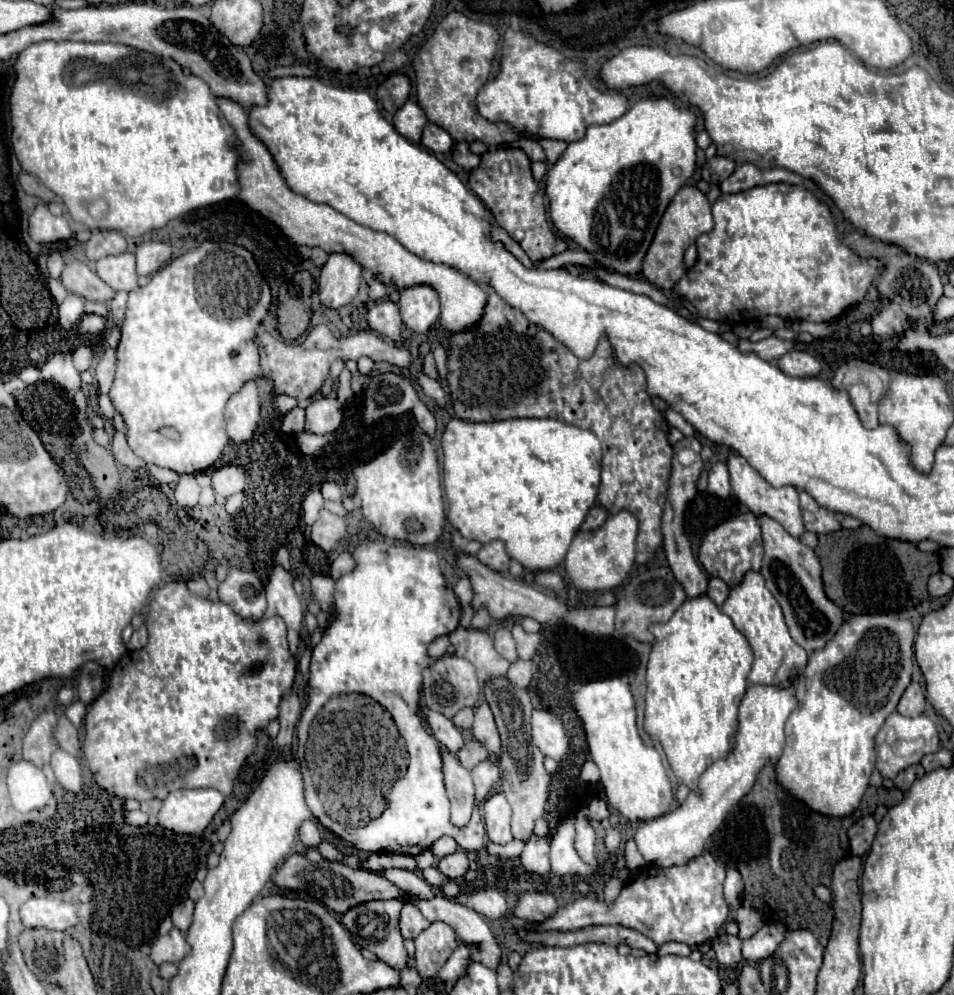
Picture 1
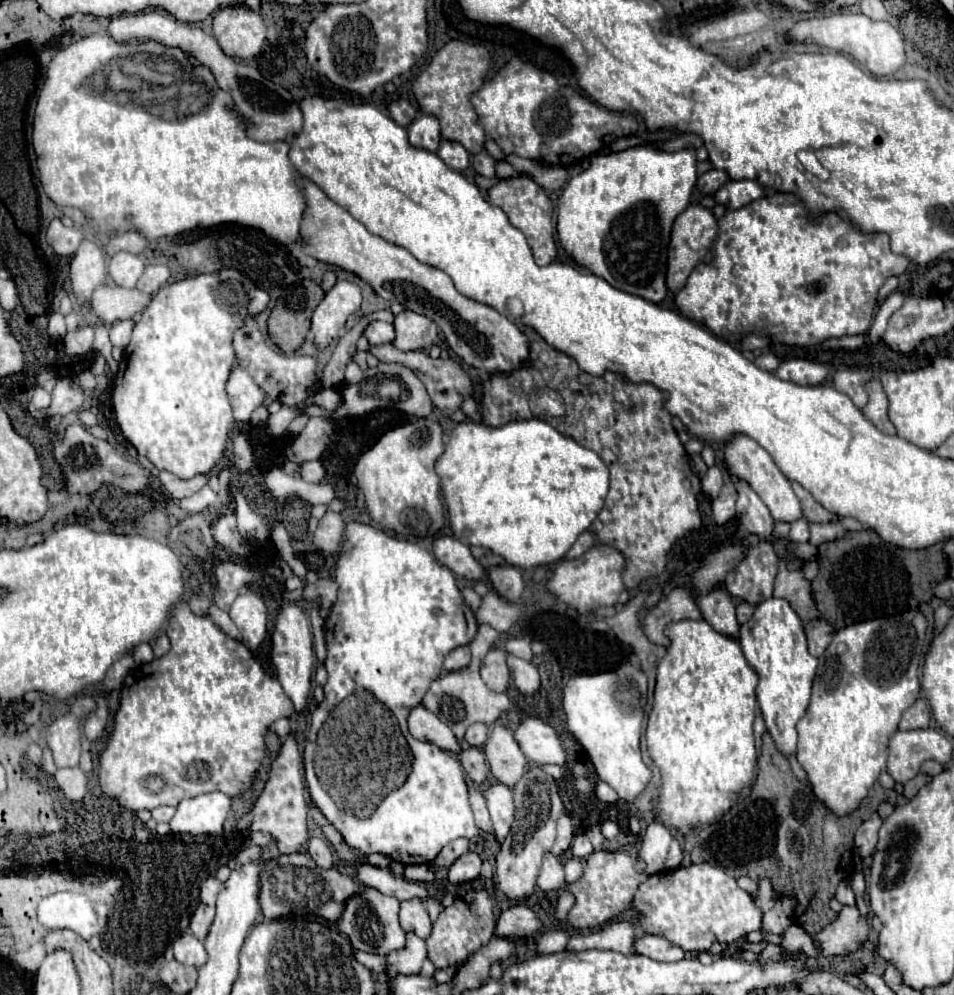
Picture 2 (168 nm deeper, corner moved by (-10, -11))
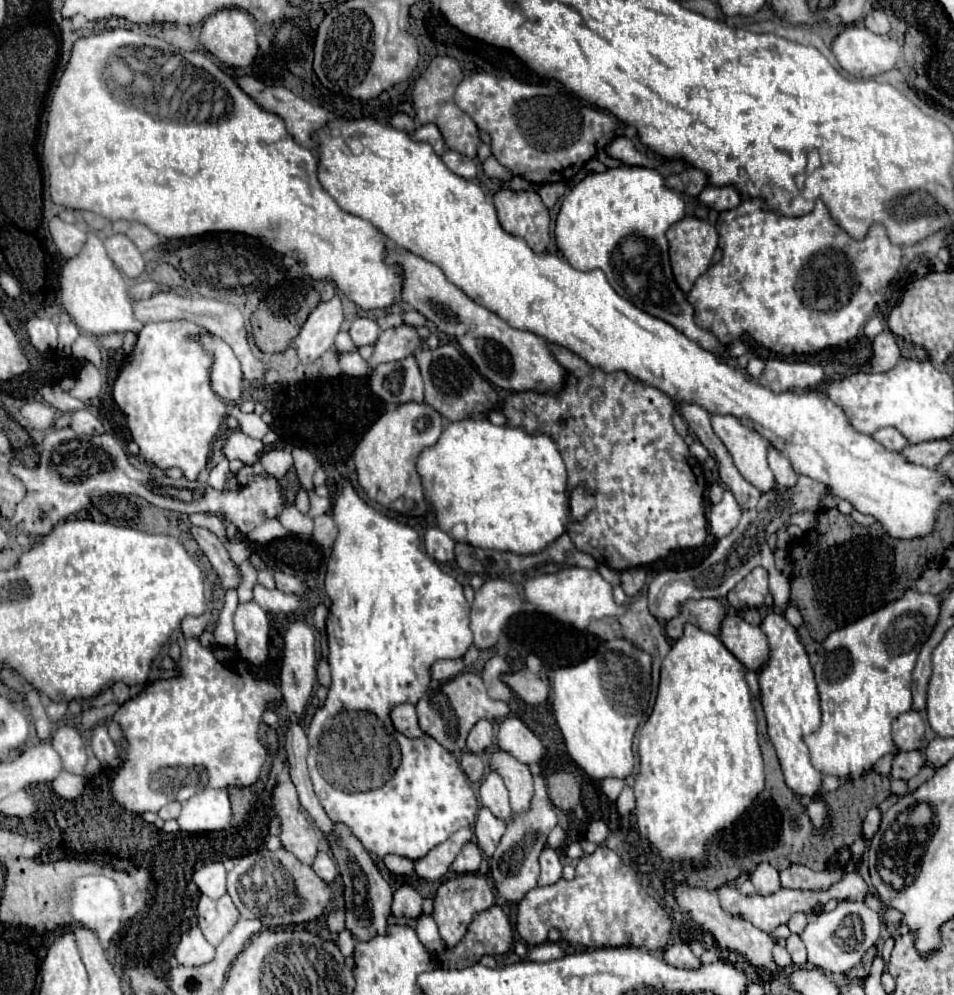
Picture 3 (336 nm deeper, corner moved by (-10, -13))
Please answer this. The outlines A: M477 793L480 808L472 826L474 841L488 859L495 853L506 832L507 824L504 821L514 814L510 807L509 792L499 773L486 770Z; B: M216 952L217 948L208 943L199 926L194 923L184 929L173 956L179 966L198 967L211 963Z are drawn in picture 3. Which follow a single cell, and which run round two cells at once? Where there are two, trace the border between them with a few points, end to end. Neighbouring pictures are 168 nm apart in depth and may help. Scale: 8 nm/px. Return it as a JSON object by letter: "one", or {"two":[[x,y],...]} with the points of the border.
{"A":{"two":[[480,806],[485,806],[496,816],[504,820]]},"B":"one"}

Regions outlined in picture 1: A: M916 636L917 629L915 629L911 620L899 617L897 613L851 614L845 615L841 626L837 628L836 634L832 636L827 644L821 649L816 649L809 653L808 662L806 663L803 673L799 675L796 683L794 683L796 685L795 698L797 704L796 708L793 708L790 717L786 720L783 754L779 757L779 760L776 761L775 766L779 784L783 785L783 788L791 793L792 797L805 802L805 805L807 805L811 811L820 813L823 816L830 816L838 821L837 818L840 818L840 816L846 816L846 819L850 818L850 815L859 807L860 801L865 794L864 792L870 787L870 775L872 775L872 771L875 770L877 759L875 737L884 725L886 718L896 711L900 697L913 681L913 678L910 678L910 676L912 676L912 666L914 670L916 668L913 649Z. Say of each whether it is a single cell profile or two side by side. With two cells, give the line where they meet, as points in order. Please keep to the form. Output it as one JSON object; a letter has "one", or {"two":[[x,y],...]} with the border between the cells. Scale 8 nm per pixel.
{"A":"one"}

